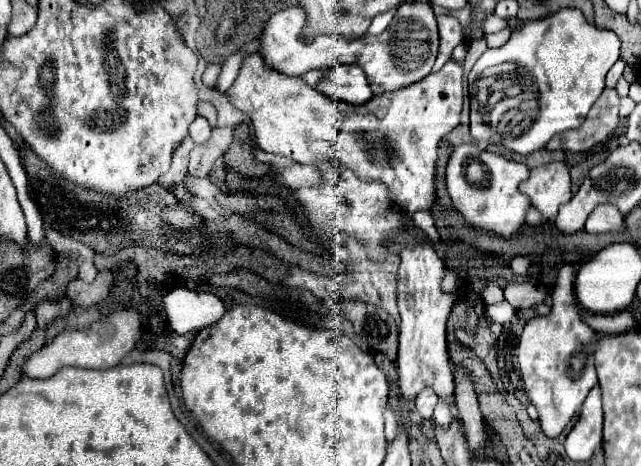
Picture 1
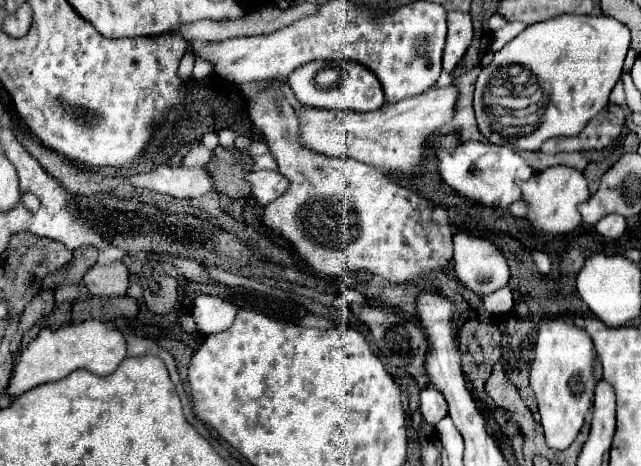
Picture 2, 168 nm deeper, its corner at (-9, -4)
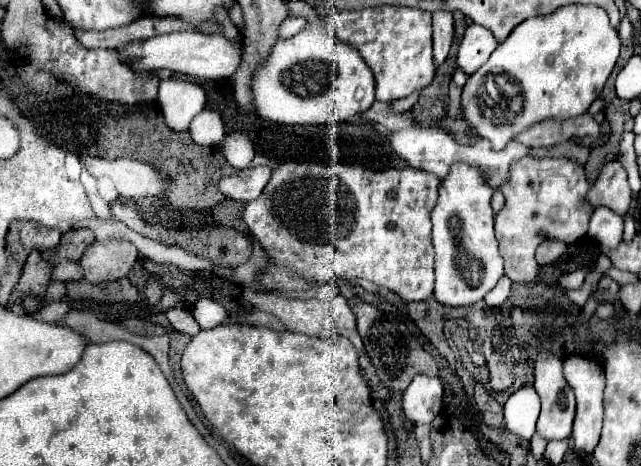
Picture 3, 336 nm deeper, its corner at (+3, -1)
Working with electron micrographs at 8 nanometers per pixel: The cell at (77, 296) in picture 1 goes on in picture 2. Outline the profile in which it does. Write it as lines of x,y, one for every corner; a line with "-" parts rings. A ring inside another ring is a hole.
114,261
108,267
94,265
84,275
84,285
92,297
120,297
128,289
128,269
122,261

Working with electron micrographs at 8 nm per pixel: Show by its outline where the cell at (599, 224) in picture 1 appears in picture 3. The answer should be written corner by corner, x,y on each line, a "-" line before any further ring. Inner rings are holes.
600,206
592,214
588,236
606,248
616,248
622,240
622,230
624,230
622,218
610,208

